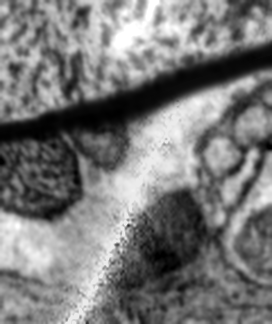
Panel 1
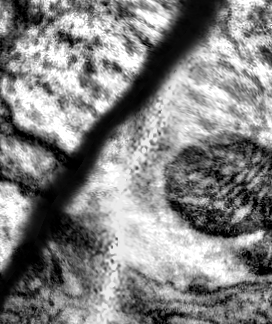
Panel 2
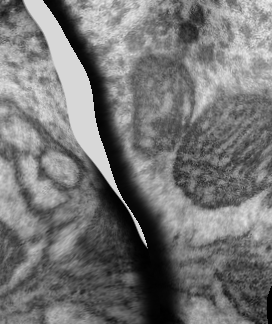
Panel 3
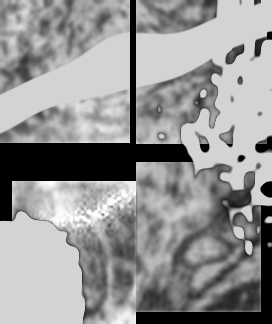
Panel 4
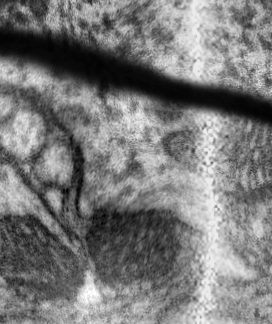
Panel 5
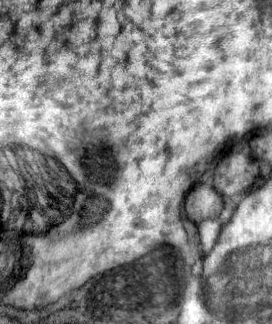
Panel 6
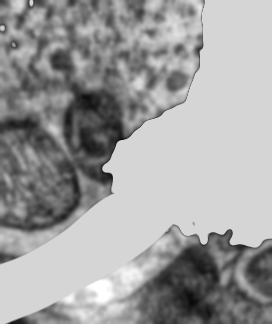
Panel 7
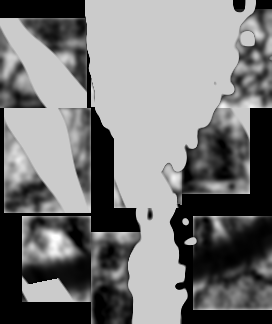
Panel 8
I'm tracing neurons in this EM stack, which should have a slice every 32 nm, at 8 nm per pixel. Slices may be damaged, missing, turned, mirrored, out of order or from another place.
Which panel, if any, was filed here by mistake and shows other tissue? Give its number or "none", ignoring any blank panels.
8

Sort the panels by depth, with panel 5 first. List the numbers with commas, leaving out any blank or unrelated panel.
5, 6, 4, 2, 1, 7, 3

